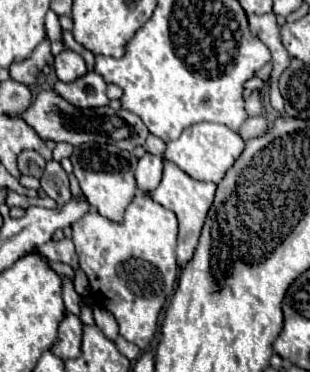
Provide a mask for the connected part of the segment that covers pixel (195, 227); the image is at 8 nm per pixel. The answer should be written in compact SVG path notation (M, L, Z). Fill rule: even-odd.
M164 162L164 176L162 176L160 186L154 188L150 194L146 194L154 202L158 202L164 208L172 210L178 218L178 266L180 266L180 270L194 256L194 250L196 250L198 238L200 238L200 230L202 230L206 214L208 214L208 210L214 202L214 192L216 192L214 182L198 182L198 180L190 178L186 172L182 172L176 164Z

